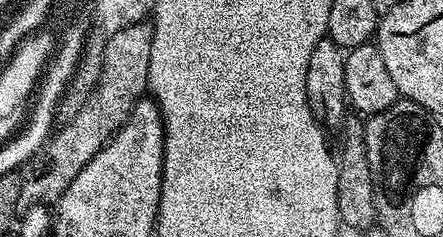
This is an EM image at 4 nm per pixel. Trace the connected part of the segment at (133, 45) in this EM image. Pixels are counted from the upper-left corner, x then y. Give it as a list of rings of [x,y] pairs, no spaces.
[[[142,22],[112,33],[106,39],[103,54],[103,74],[99,86],[87,98],[87,106],[79,110],[72,122],[60,125],[50,135],[46,145],[28,169],[21,186],[21,200],[31,206],[52,205],[75,182],[75,174],[103,150],[103,146],[125,125],[134,106],[146,95],[151,66],[152,23]]]

